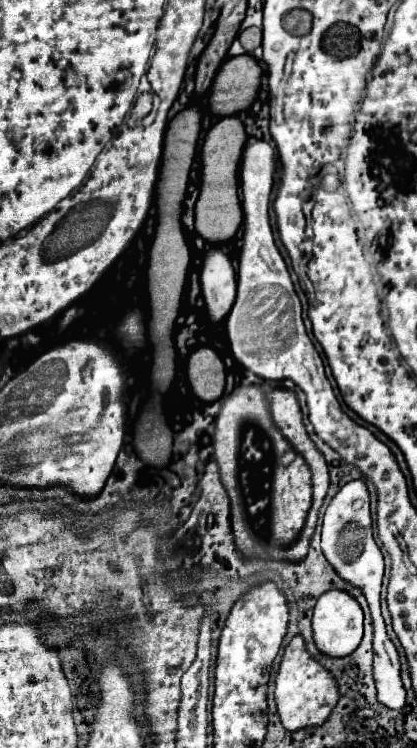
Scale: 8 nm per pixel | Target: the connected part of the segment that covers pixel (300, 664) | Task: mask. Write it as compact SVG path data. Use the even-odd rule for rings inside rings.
M295 636L285 648L283 662L277 674L277 686L275 686L275 702L277 702L281 724L289 732L321 726L329 718L337 700L339 700L339 690L337 690L335 678L331 676L331 672L327 672L321 664L317 664L317 660L313 660L307 654L303 638Z

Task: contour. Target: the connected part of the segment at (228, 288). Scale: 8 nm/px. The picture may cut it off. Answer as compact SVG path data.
M217 248L209 250L201 270L201 288L209 320L219 324L235 302L235 272L231 260Z

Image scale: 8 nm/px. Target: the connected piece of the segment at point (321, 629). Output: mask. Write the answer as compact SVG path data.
M331 590L321 594L313 612L313 640L321 654L331 658L343 658L357 650L363 638L363 610L355 598L343 590Z

